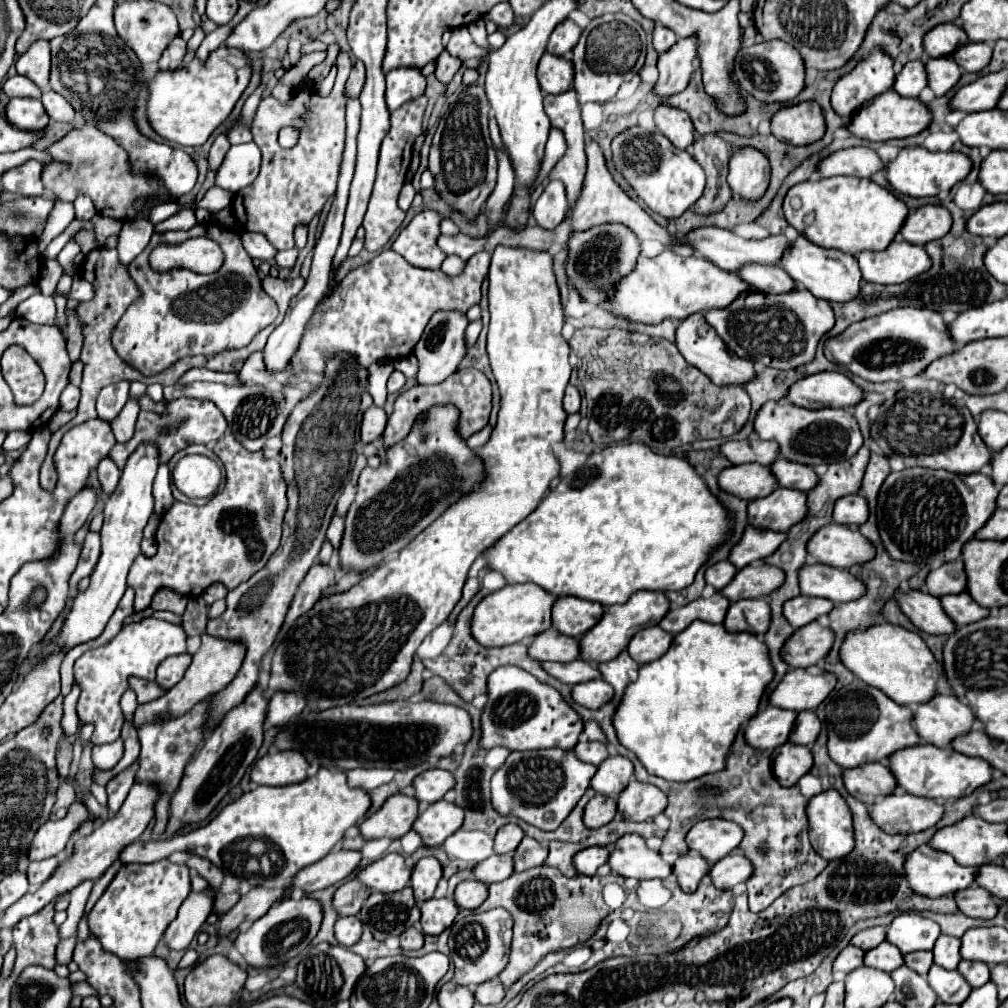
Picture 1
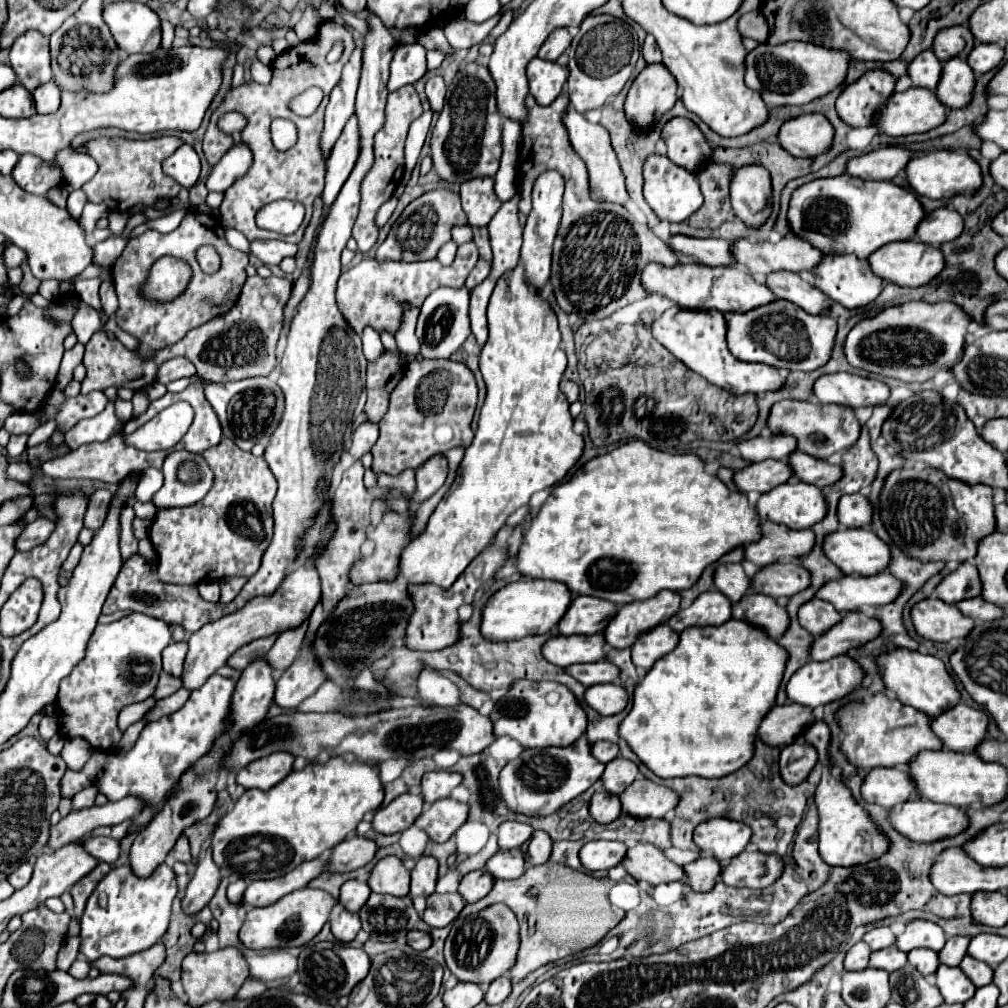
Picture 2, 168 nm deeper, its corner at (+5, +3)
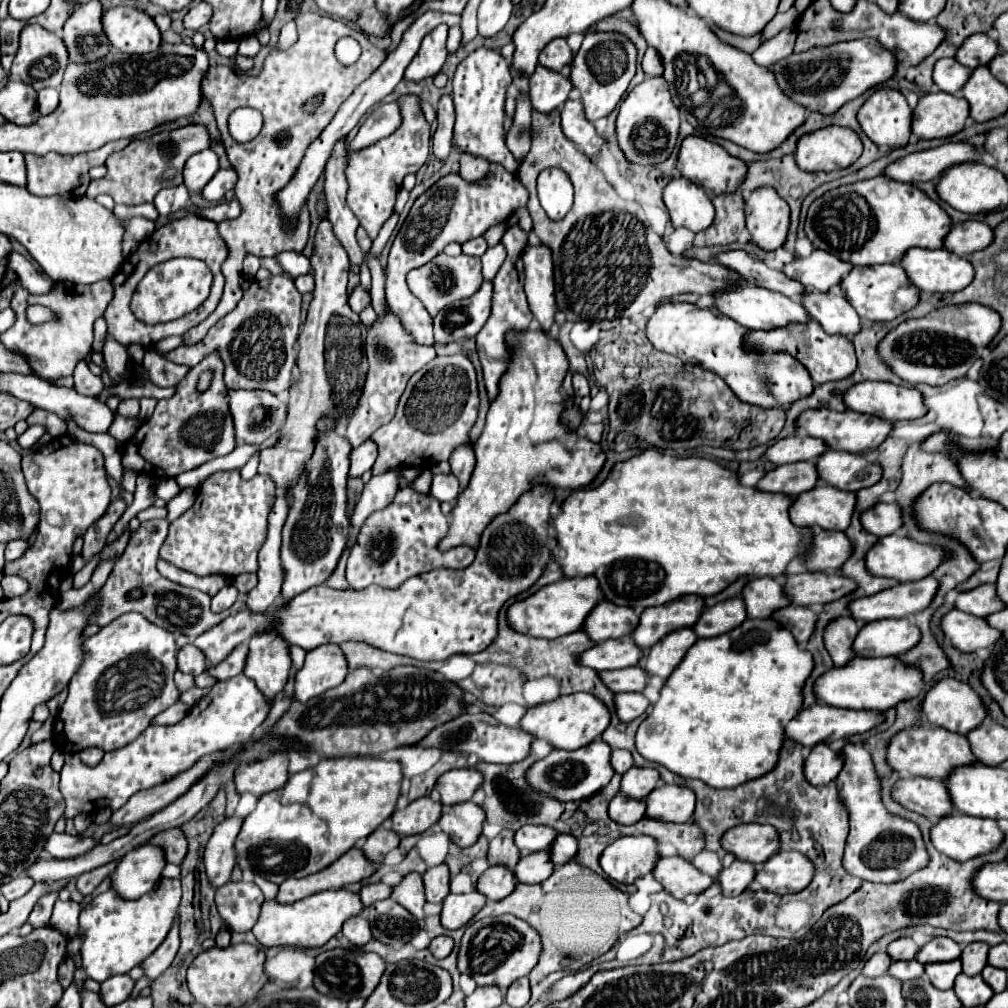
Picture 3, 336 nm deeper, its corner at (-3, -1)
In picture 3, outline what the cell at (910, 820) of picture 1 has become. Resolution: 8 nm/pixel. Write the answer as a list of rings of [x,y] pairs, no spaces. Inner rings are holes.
[[[953,813],[943,817],[931,829],[933,845],[955,861],[969,861],[973,857],[995,851],[1005,839],[997,821],[981,821],[979,817],[965,817]]]

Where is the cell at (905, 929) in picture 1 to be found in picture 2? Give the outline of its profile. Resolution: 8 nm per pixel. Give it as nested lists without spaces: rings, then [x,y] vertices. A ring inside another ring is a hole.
[[[913,919],[905,925],[905,931],[901,935],[897,935],[895,947],[905,953],[909,953],[911,949],[917,949],[917,947],[939,951],[945,945],[945,939],[947,937],[937,923],[927,921],[927,919]]]

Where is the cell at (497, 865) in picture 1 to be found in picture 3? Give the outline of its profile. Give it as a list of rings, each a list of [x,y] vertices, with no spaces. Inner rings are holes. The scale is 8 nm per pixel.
[[[535,851],[521,857],[513,871],[517,873],[517,881],[521,883],[541,883],[551,877],[553,869],[555,865],[551,863],[549,851]]]

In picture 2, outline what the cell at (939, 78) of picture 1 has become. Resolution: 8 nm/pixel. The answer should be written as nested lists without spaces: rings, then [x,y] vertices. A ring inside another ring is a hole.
[[[953,57],[943,63],[943,71],[935,95],[945,107],[959,109],[969,103],[973,85],[975,85],[973,69],[969,69],[965,59]]]

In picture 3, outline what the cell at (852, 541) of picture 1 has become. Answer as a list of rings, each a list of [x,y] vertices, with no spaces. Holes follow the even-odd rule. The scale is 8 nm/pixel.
[[[893,533],[889,537],[881,537],[877,545],[873,545],[867,557],[867,569],[877,577],[893,577],[903,583],[903,581],[919,581],[929,577],[943,561],[945,561],[945,553],[941,547],[913,541],[903,533]]]

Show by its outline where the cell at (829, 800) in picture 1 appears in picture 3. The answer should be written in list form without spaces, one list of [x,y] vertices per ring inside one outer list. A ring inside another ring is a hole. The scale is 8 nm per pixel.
[[[853,743],[843,747],[847,757],[845,769],[837,777],[841,799],[849,809],[849,837],[845,843],[843,865],[845,871],[871,883],[897,883],[907,879],[911,873],[927,867],[929,853],[923,843],[923,835],[913,821],[891,815],[881,801],[881,783],[875,773],[871,755]]]

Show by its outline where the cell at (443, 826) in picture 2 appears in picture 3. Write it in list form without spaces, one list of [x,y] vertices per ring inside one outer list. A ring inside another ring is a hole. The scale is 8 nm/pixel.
[[[473,801],[453,805],[447,813],[441,815],[439,827],[445,831],[451,841],[459,847],[471,847],[481,837],[481,827],[485,821],[485,811]]]

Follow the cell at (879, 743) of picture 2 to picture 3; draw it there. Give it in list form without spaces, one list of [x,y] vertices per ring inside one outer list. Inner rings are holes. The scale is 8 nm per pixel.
[[[929,723],[895,735],[887,749],[887,759],[889,765],[895,771],[899,771],[901,777],[931,777],[931,779],[947,779],[953,769],[977,763],[977,757],[971,753],[969,741],[963,735],[949,733],[947,729],[937,729],[937,725]]]

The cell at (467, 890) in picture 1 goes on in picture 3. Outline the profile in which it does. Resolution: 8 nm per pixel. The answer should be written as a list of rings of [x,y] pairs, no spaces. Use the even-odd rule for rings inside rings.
[[[491,865],[477,883],[477,891],[483,893],[489,901],[499,901],[505,899],[507,895],[511,895],[515,891],[517,879],[513,869],[505,867],[505,865]]]

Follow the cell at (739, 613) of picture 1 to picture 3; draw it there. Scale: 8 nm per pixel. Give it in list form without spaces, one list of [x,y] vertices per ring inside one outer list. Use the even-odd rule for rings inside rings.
[[[789,605],[779,611],[779,617],[785,617],[785,623],[797,643],[801,647],[807,645],[807,641],[813,635],[813,629],[817,625],[817,613],[811,611],[809,607],[799,607],[799,605]]]

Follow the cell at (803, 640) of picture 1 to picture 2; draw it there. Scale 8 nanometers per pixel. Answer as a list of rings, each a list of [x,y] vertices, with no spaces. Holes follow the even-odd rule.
[[[847,613],[839,623],[823,631],[815,637],[809,647],[809,655],[813,661],[829,661],[851,647],[859,647],[869,639],[877,637],[881,623],[863,613]]]

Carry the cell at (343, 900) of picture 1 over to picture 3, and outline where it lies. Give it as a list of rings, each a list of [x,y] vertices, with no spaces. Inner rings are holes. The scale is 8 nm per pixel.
[[[371,883],[371,885],[365,885],[361,891],[359,891],[359,895],[361,895],[361,901],[363,901],[363,905],[367,907],[367,905],[371,905],[371,903],[375,903],[375,901],[381,901],[381,899],[387,899],[389,895],[391,895],[391,887],[389,885],[385,885],[385,883]]]

